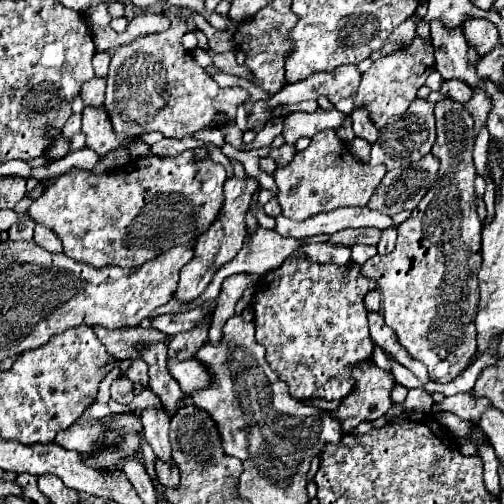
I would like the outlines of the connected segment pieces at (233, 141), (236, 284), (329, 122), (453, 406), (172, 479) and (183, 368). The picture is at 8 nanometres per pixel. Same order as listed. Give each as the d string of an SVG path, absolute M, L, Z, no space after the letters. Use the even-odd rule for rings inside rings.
M217 112L217 120L221 122L221 130L223 130L223 136L225 136L225 142L231 144L235 150L241 150L243 146L243 140L241 140L241 130L237 128L235 120L231 120L227 114L223 112Z
M235 274L223 280L223 288L221 294L217 298L217 308L213 310L211 316L211 328L209 328L209 344L219 344L223 338L223 326L225 322L233 316L233 308L237 304L237 300L241 298L243 290L253 286L257 282L255 274Z
M319 98L317 104L319 104L319 110L313 113L295 112L284 118L283 138L287 144L295 144L295 140L301 136L311 138L321 130L327 130L327 128L339 130L343 126L347 116L335 110L335 106L327 98ZM323 110L329 110L329 112L323 112Z
M469 392L449 396L441 404L433 404L433 410L453 412L461 420L469 420L469 422L477 422L483 416L483 412L489 410L489 408L491 408L491 402L487 398L473 400L473 396Z
M159 460L155 462L155 470L157 470L157 480L165 486L165 488L177 488L179 486L179 470L173 464L171 468L167 468L165 464L161 464Z
M197 358L183 360L183 362L169 360L169 372L179 382L179 386L185 394L203 390L203 388L211 386L211 382L213 382L209 368L205 364L201 364Z

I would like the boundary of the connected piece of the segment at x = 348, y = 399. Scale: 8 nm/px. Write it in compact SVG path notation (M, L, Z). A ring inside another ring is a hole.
M367 360L367 362L359 362L351 368L351 376L355 380L355 386L353 390L341 400L341 404L331 410L331 418L339 420L341 422L341 428L345 434L349 434L357 424L361 422L375 422L377 418L381 418L389 408L391 408L391 390L395 386L395 378L391 372L379 368L373 360Z

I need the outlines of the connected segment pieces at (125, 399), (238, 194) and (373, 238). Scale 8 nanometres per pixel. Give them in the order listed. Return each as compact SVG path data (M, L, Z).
M125 376L117 378L112 383L110 388L111 398L121 404L131 403L131 398L134 397L133 383Z
M233 178L233 180L225 182L225 206L223 206L223 212L219 214L219 220L215 220L215 224L211 224L211 228L203 236L199 236L199 240L195 240L193 258L179 272L179 284L177 284L177 290L173 294L175 300L179 300L183 304L195 302L205 292L205 288L209 286L209 282L213 280L215 272L223 264L231 262L237 256L237 252L243 248L243 240L245 240L243 216L249 210L249 202L251 202L251 196L257 190L257 186L259 186L259 182L255 178L243 178L243 180Z
M345 228L341 232L329 234L327 236L329 244L343 244L343 246L353 246L353 244L377 244L379 242L379 230L377 228Z

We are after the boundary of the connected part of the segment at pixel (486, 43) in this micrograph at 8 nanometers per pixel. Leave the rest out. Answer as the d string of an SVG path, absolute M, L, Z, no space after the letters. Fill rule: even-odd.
M471 18L463 24L463 32L467 38L467 44L477 50L479 56L487 54L493 46L501 44L501 34L495 24L491 24L485 18Z

